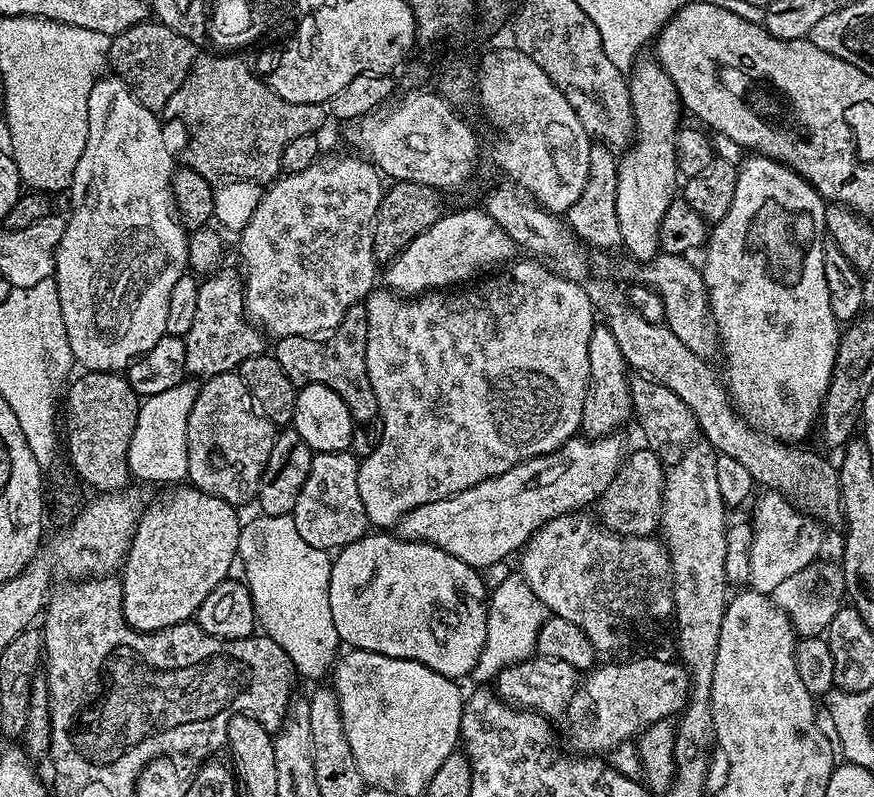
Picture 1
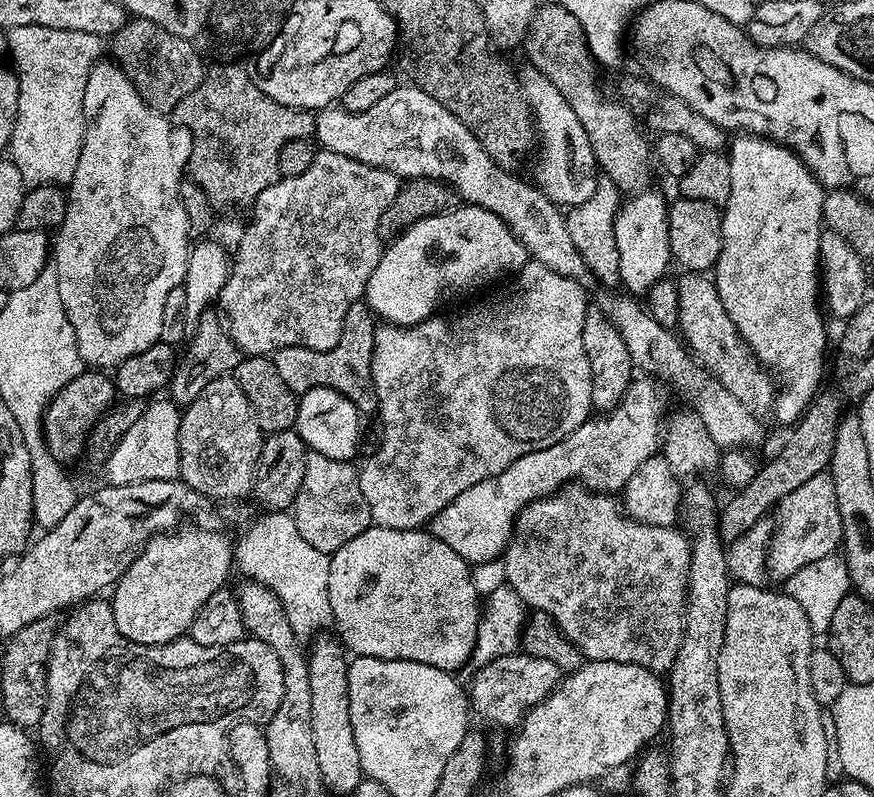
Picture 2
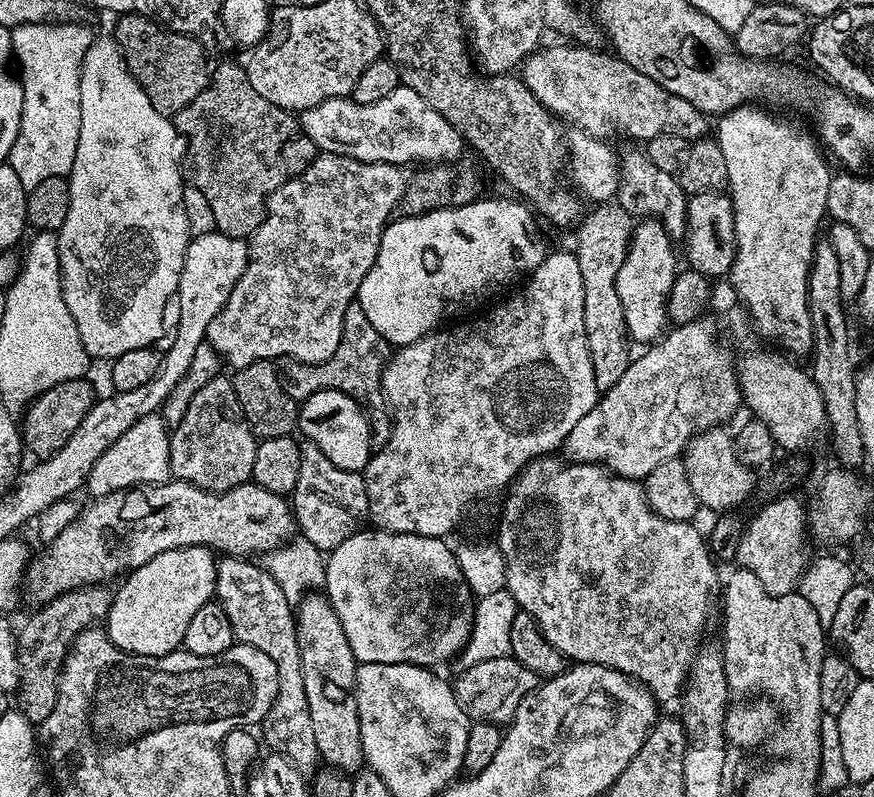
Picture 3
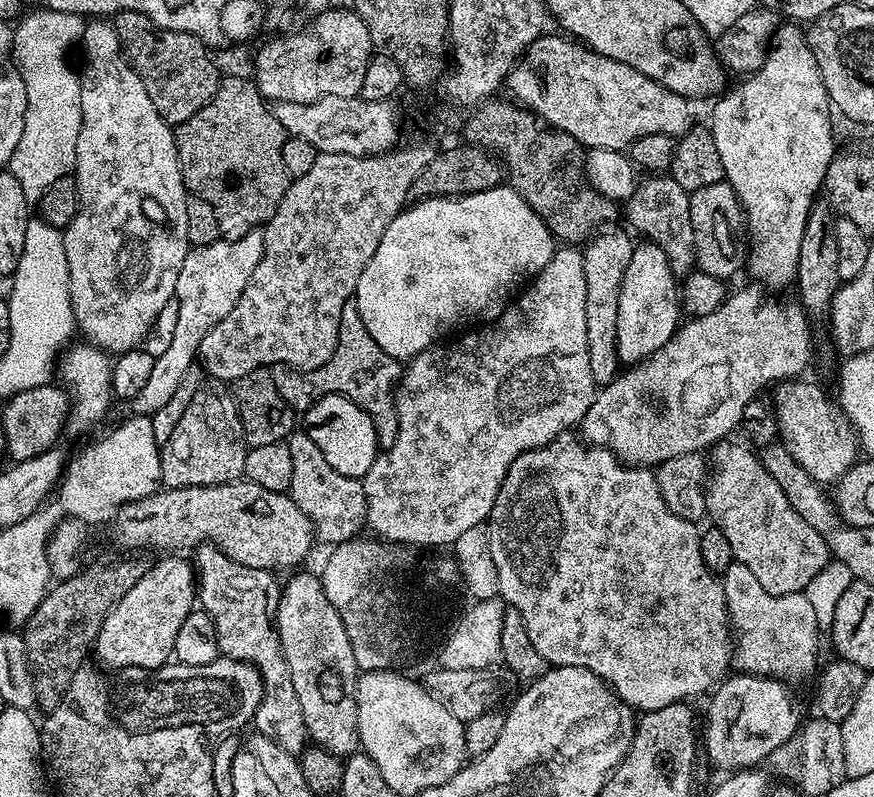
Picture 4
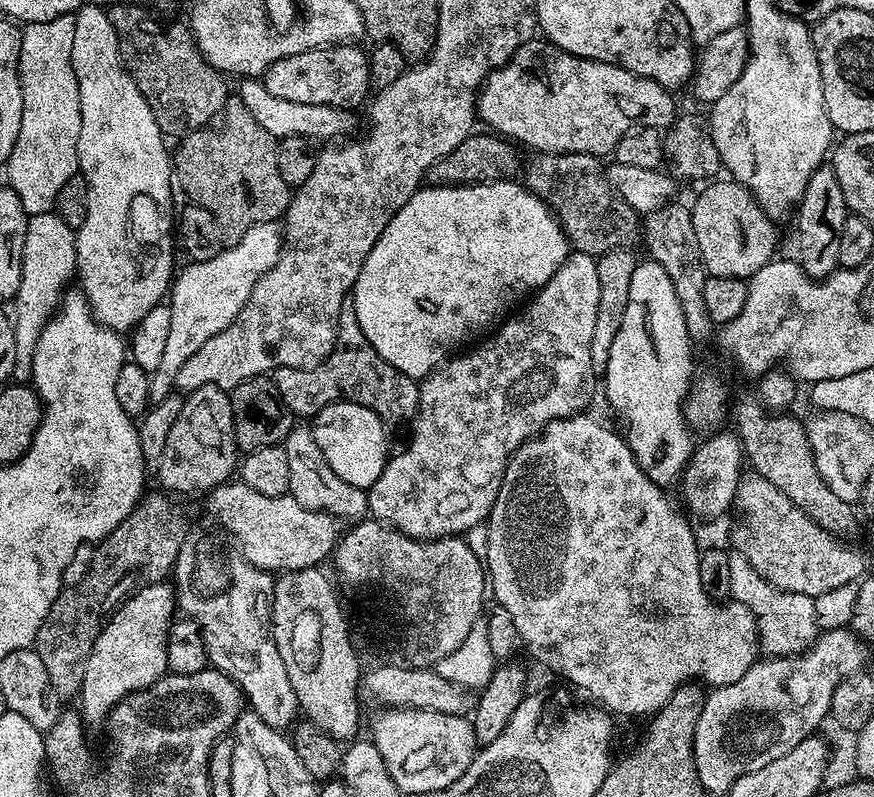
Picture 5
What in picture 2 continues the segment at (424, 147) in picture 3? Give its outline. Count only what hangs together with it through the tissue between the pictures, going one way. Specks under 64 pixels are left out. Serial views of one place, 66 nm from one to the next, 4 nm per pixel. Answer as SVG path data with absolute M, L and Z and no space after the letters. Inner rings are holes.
M404 84L397 85L397 87L392 90L390 94L386 94L386 97L382 98L377 105L370 106L369 110L348 112L342 106L329 106L325 109L321 109L315 115L316 130L314 136L317 140L317 143L327 151L342 154L343 157L354 158L355 161L360 161L364 165L390 170L391 173L394 173L395 176L398 176L402 180L420 179L422 177L430 178L431 180L440 180L452 188L461 201L467 202L469 205L471 205L471 207L485 208L494 214L498 214L498 218L502 218L502 222L506 222L506 226L510 231L512 231L514 236L518 238L518 242L522 242L522 246L526 246L529 257L531 257L535 263L546 266L550 270L554 270L563 276L570 276L573 278L584 278L584 276L587 277L589 275L589 270L586 266L586 262L582 258L582 254L578 254L576 252L574 241L570 239L570 230L568 229L568 222L565 213L561 211L558 205L554 203L548 195L541 191L537 185L534 185L530 182L528 184L526 181L516 176L517 173L514 173L509 169L498 167L497 164L493 162L493 159L490 158L488 153L486 153L486 150L483 150L482 144L478 142L478 138L474 137L474 134L471 134L470 130L466 129L465 124L459 122L458 118L455 118L454 114L451 114L450 110L447 110L446 107L442 106L442 104L438 102L436 98L431 98L430 94L426 94L425 91L413 84L405 85L406 86L404 86Z

